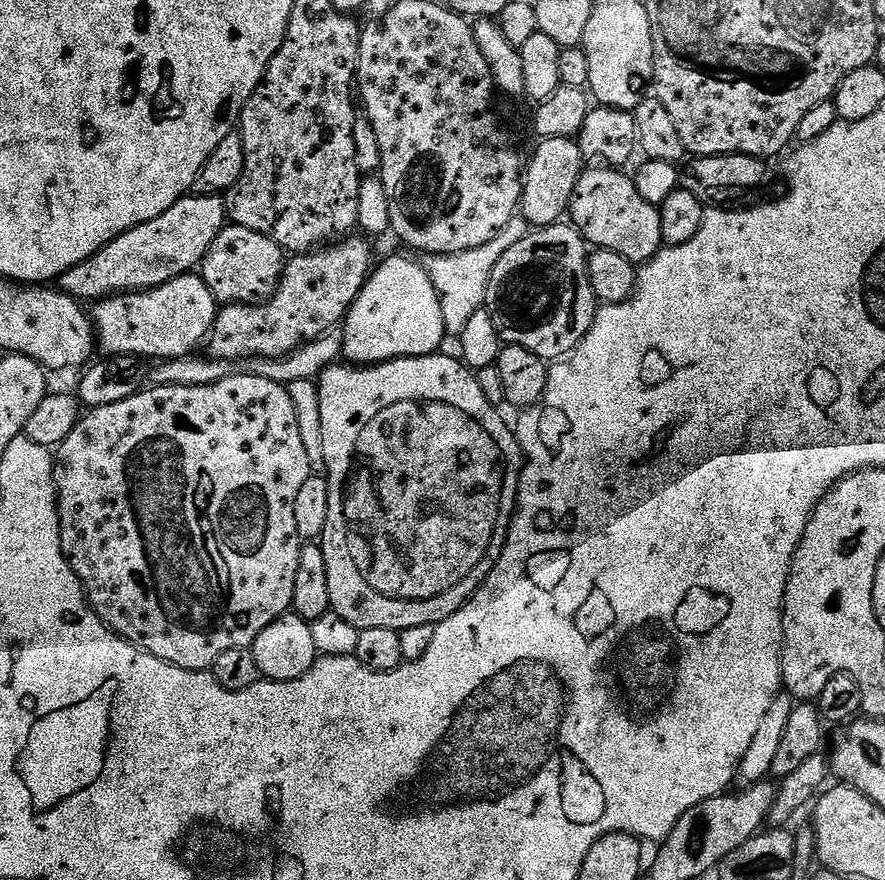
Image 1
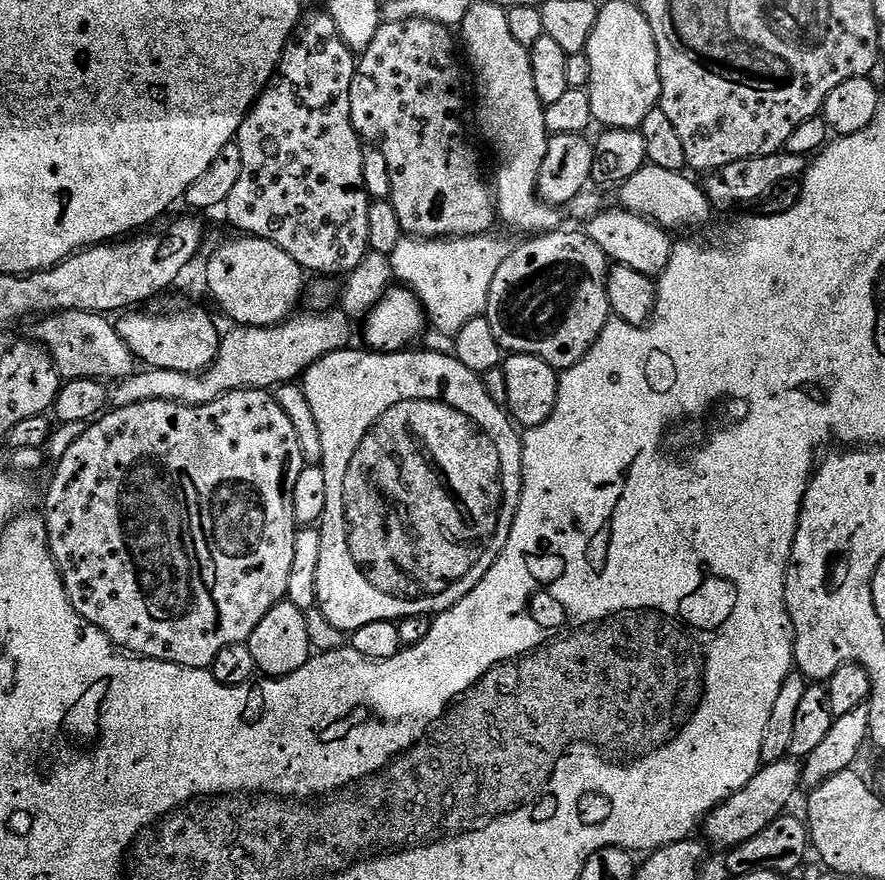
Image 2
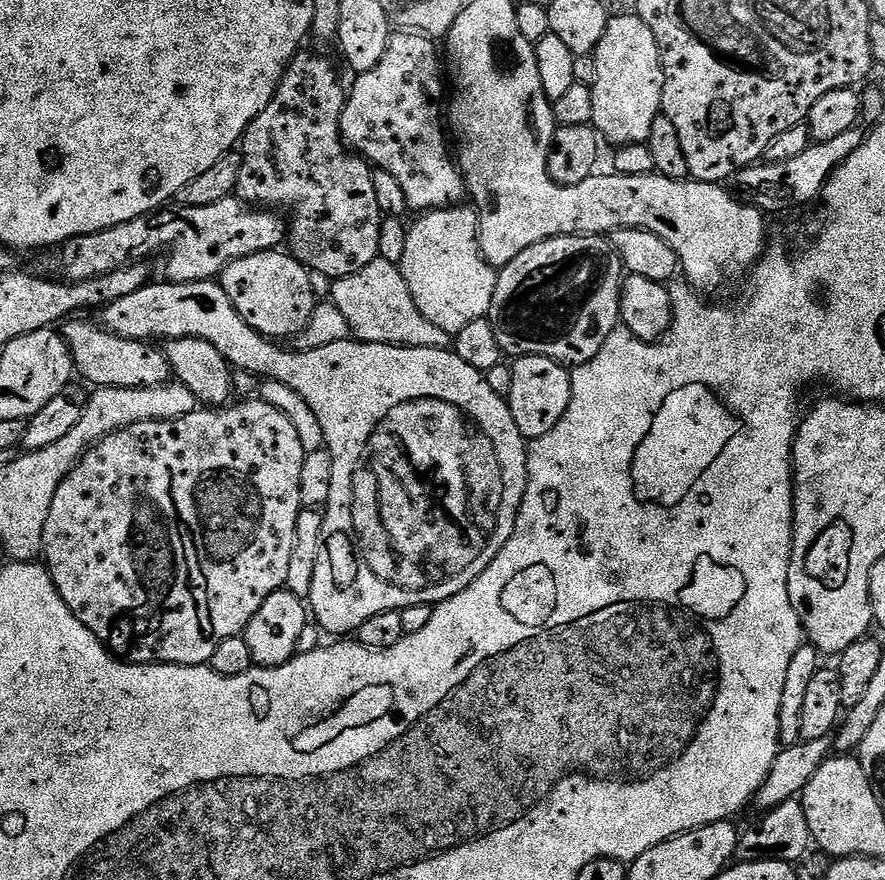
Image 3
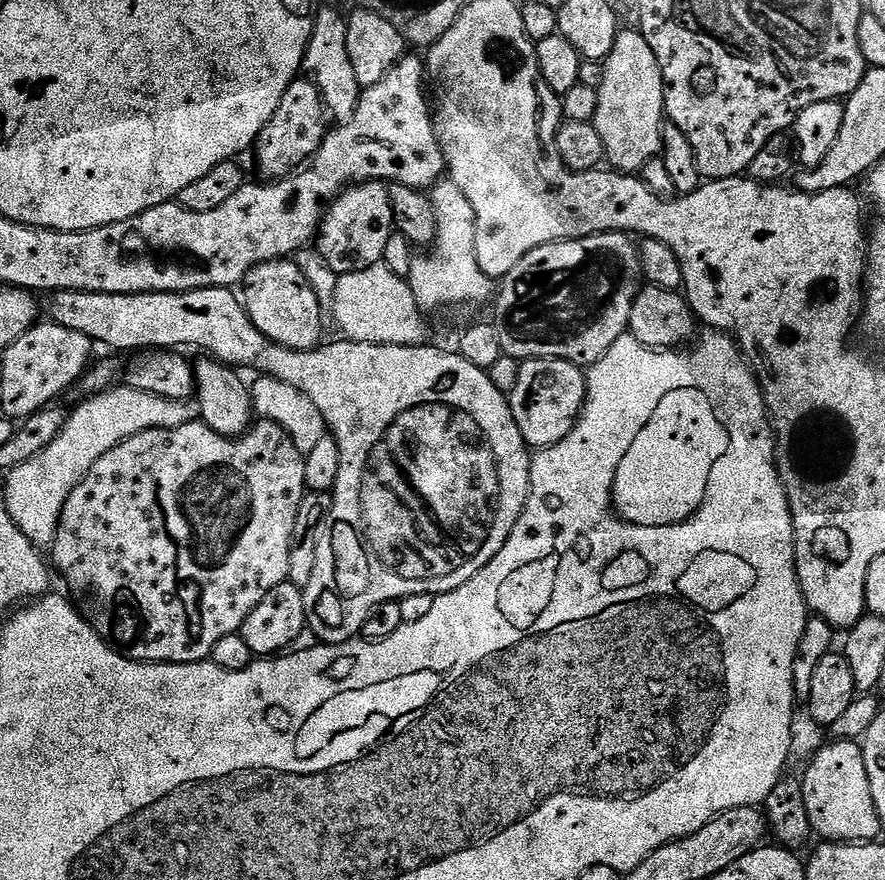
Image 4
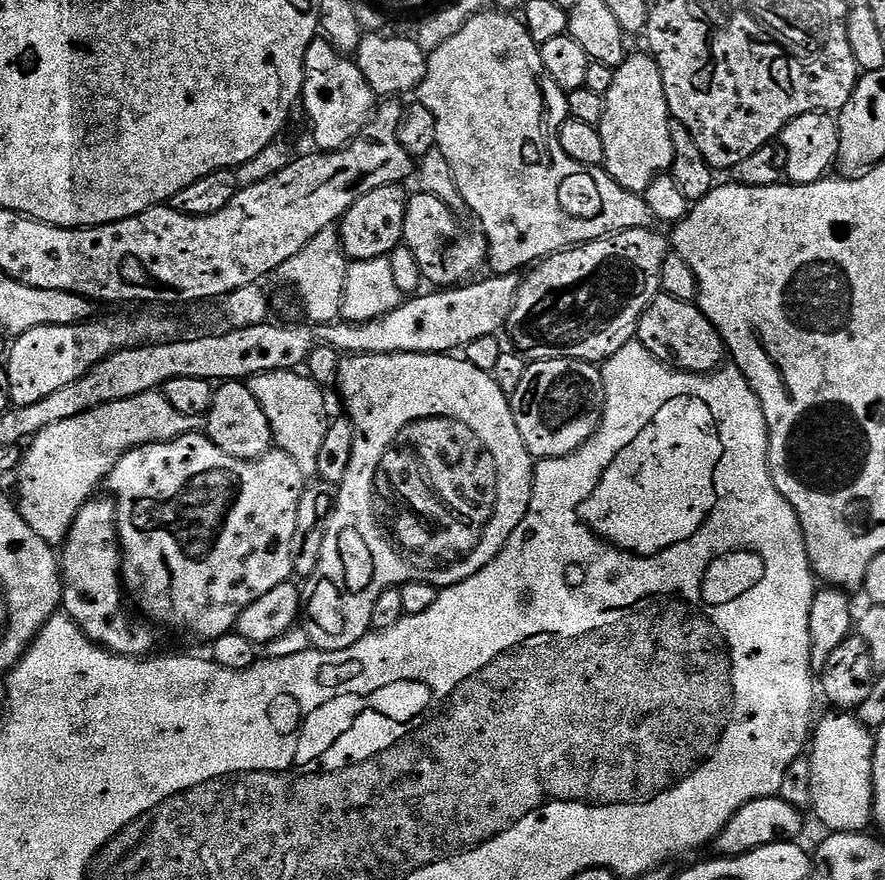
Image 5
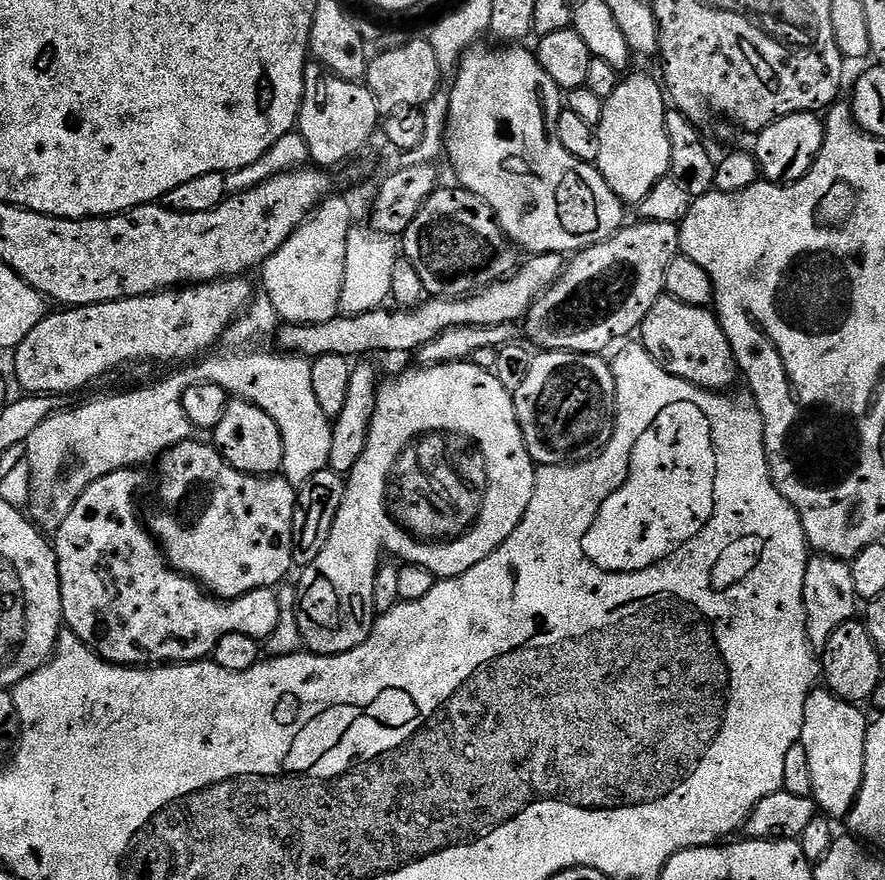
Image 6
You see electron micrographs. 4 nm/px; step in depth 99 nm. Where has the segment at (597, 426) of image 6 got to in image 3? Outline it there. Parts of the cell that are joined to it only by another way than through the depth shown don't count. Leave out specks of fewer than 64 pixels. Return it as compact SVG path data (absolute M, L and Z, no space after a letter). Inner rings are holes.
M541 356L515 357L511 366L514 387L506 397L508 408L525 441L531 442L542 438L542 434L550 434L550 430L562 422L562 414L566 414L572 397L572 373L557 360Z

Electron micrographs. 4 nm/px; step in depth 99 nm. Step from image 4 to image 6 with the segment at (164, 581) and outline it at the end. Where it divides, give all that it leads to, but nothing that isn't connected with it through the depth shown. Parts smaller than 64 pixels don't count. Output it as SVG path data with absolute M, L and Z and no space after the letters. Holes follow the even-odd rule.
M193 438L182 442L178 446L174 446L169 452L165 452L163 456L159 457L158 465L159 464L160 505L153 510L152 517L147 517L146 527L148 531L155 536L157 544L160 545L164 553L164 557L176 571L181 572L183 576L187 576L189 580L196 581L201 588L207 590L213 597L223 601L233 600L242 594L250 594L259 588L275 589L277 587L276 583L278 583L288 571L293 571L292 523L294 522L294 514L296 513L296 494L298 490L289 480L284 479L283 475L251 476L245 472L234 470L234 466L230 466L225 462L211 443L203 444L200 438Z

